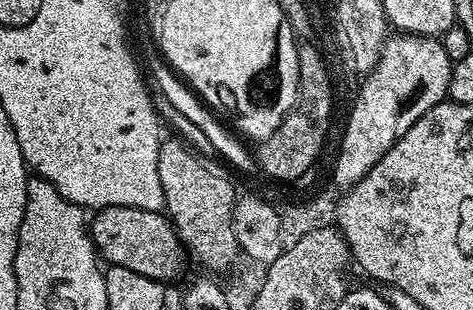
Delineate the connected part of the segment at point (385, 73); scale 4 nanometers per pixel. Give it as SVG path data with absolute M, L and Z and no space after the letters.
M394 34L387 39L375 68L361 81L362 89L342 132L342 145L334 160L333 183L339 189L351 188L357 180L363 180L420 117L447 99L451 63L441 39L409 34Z

